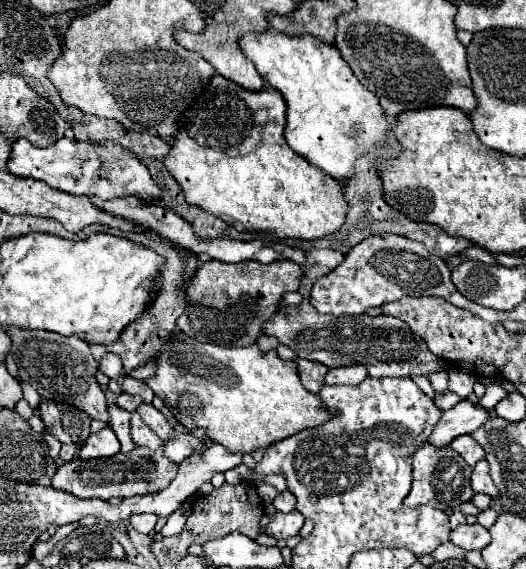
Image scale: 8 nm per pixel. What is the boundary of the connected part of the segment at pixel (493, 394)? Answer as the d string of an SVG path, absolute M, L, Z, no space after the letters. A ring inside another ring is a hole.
M499 382L489 384L489 386L487 386L487 392L485 392L485 396L483 396L483 406L485 406L485 408L493 408L493 406L495 406L499 400L503 400L507 394L509 394L509 392L507 392Z

